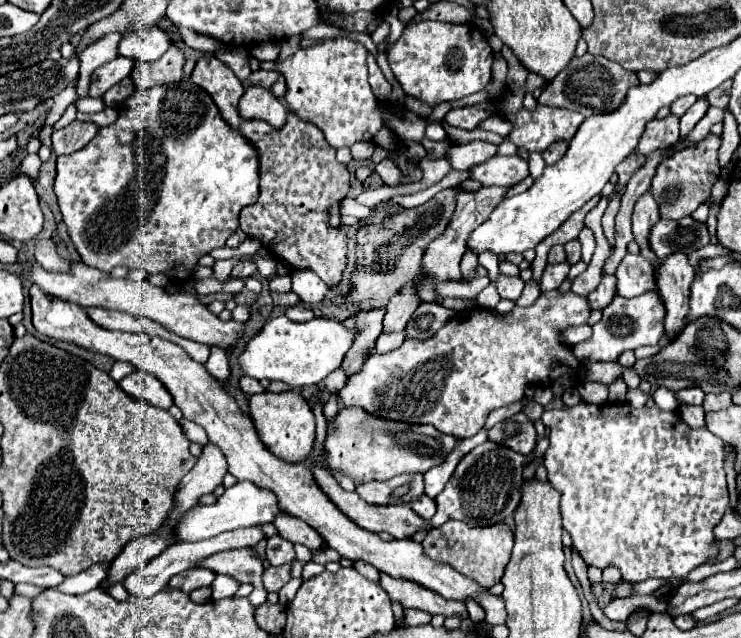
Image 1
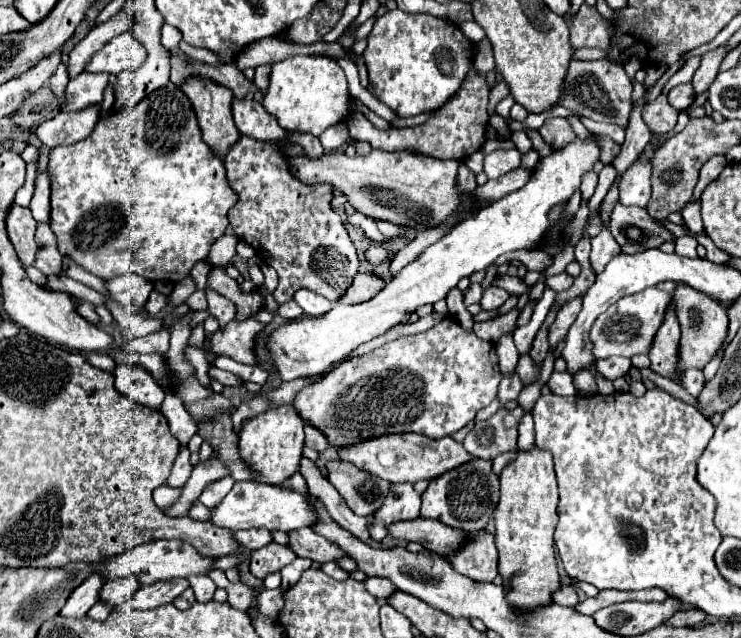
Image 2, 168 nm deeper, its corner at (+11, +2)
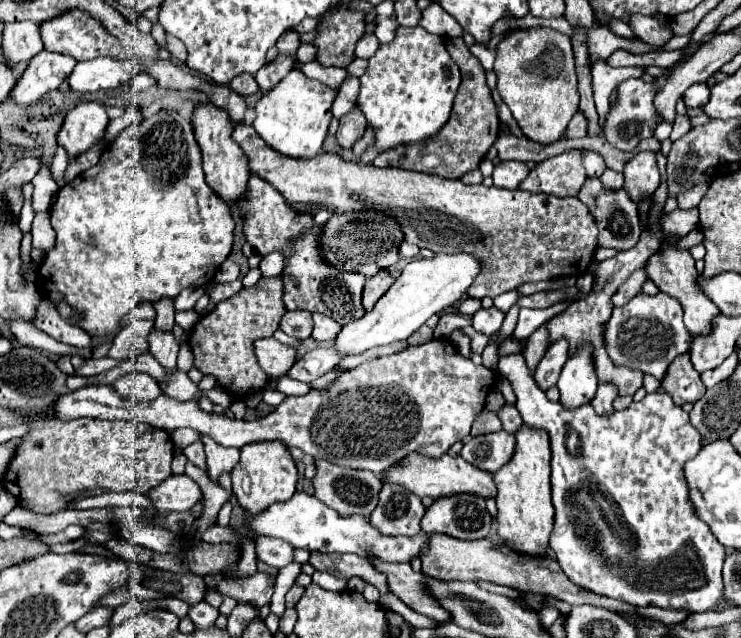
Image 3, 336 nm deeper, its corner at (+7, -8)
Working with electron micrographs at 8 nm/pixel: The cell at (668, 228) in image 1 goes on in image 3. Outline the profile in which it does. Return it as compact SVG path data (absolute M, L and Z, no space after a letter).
M587 177L581 187L581 195L577 199L581 203L585 203L591 211L591 215L595 217L595 223L599 229L599 247L613 247L613 249L625 251L637 243L643 229L641 229L637 207L633 205L633 201L629 199L625 189L605 189L599 179Z

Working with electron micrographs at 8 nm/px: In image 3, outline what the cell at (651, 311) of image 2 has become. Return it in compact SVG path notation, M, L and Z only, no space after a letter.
M639 293L627 305L615 307L609 323L605 325L603 337L613 363L649 373L657 381L665 377L669 363L677 355L689 353L693 341L693 335L689 335L689 331L685 329L681 305L677 303L677 299L665 293L657 293L657 295Z

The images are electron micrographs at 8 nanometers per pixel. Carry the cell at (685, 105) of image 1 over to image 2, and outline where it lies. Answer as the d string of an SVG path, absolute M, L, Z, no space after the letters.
M687 83L687 85L677 85L677 87L673 87L673 89L669 91L669 95L667 95L667 101L669 101L675 109L679 109L679 111L687 109L687 107L693 103L693 99L695 99L695 93L693 93L691 83Z

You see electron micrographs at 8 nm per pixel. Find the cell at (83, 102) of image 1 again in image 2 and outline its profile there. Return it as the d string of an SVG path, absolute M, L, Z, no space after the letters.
M61 65L61 67L57 67L57 73L53 73L53 79L49 79L51 91L53 91L53 95L57 95L59 107L65 105L65 87L67 87L67 83L69 83L69 79L67 79L65 73L67 73L67 71L65 71L65 65Z

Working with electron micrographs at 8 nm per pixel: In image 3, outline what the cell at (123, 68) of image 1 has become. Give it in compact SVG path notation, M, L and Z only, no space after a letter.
M93 101L79 103L65 117L65 123L57 137L59 145L65 147L69 159L75 159L85 151L89 151L99 139L103 139L103 131L107 123L109 117L103 105Z

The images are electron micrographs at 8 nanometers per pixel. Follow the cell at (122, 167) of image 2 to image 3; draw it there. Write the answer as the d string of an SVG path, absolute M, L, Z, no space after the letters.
M159 111L155 113L153 117L149 119L143 119L139 123L135 123L133 127L125 129L101 155L99 163L91 169L87 169L85 173L77 175L69 185L65 185L63 189L59 189L59 195L57 195L57 201L55 205L51 207L51 227L53 231L57 233L57 239L55 239L55 247L45 255L45 259L41 261L39 265L39 271L37 271L37 287L41 289L41 283L43 283L43 289L47 291L39 291L41 297L43 293L51 293L51 291L57 291L63 295L65 303L77 313L77 327L81 327L85 333L89 335L97 335L97 337L111 337L119 325L121 325L121 319L125 315L131 313L131 309L141 303L141 301L149 301L149 303L155 303L159 299L173 299L177 297L183 289L187 287L207 287L211 281L213 281L213 275L215 275L215 269L227 259L227 255L231 253L231 247L233 247L233 227L235 227L235 221L233 221L233 215L227 207L225 201L221 201L213 191L211 187L205 183L205 177L203 177L203 169L201 169L201 151L199 151L199 145L193 137L193 125L183 119L179 113L175 111Z

